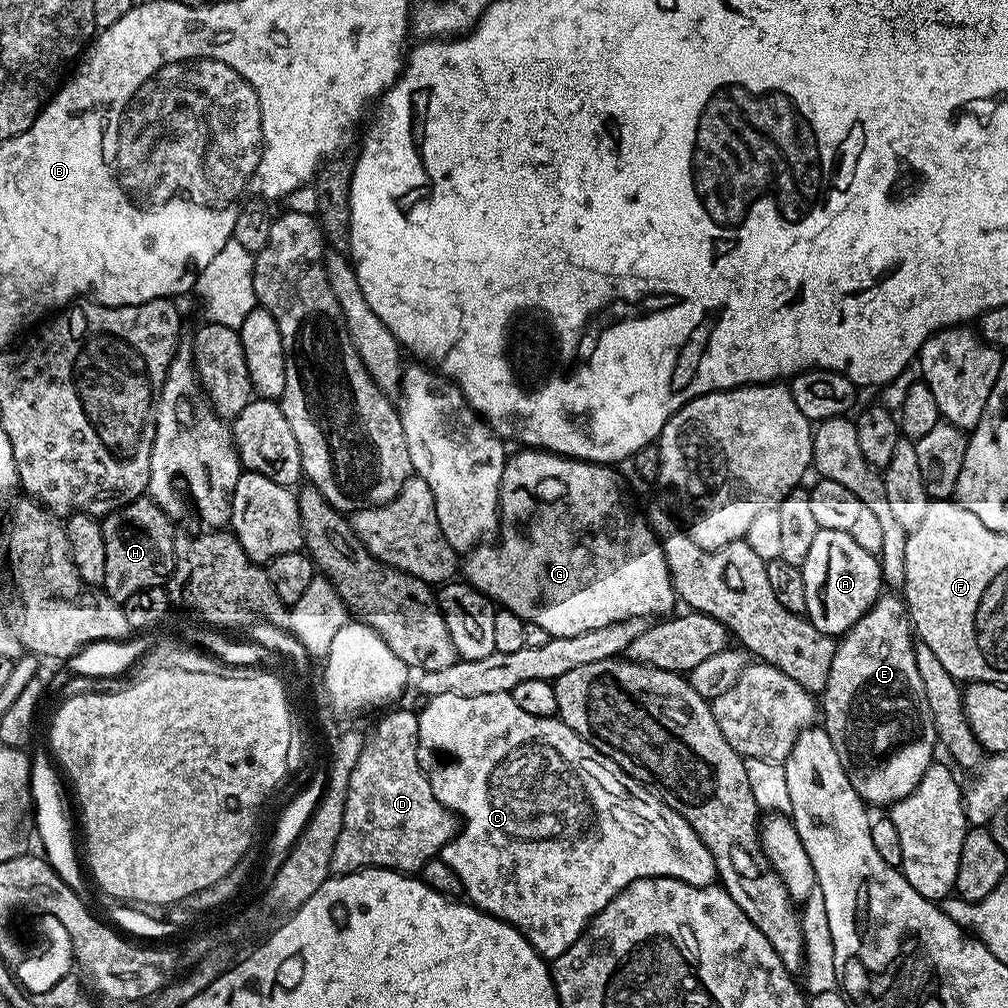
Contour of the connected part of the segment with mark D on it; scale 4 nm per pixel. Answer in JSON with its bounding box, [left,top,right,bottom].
[330,707,458,876]

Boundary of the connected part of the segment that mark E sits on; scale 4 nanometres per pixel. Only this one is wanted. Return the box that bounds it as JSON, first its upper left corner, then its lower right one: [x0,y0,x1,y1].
[822,594,938,806]

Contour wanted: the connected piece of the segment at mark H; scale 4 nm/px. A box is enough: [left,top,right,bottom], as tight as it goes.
[102,494,178,602]

